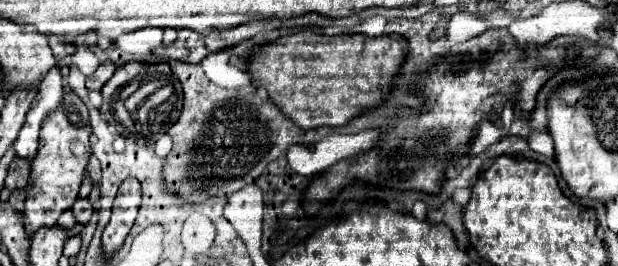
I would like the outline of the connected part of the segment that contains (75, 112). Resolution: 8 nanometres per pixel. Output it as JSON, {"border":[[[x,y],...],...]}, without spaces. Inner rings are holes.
{"border":[[[66,86],[62,106],[56,112],[50,112],[40,130],[40,150],[38,156],[32,160],[32,172],[26,186],[26,206],[24,206],[24,230],[26,234],[38,232],[38,228],[52,228],[58,216],[70,208],[78,196],[88,156],[90,156],[90,120],[88,108],[84,102]]]}

